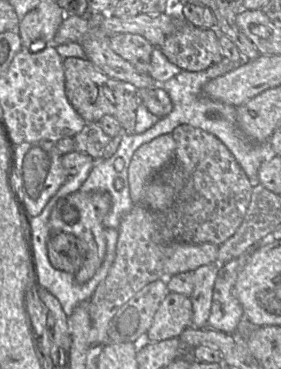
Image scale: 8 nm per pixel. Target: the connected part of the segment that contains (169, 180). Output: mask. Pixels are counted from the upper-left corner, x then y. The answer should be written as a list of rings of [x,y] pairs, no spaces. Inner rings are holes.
[[[187,124],[176,127],[172,135],[176,142],[174,159],[164,166],[145,188],[143,202],[134,205],[122,218],[113,264],[106,278],[98,284],[88,300],[91,320],[88,344],[106,346],[108,325],[118,308],[150,282],[165,277],[165,250],[170,245],[212,243],[219,246],[237,231],[243,221],[253,186],[228,148],[214,135]]]

